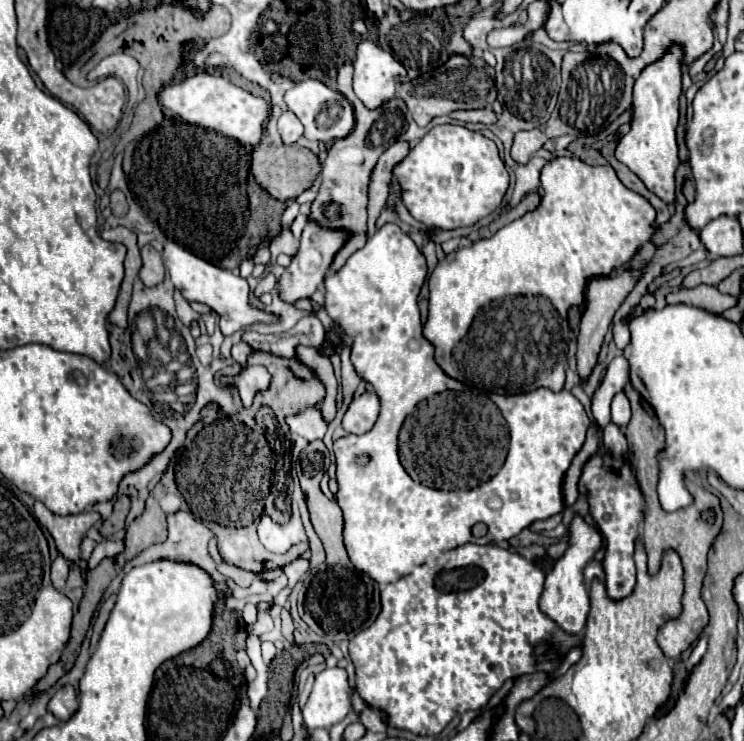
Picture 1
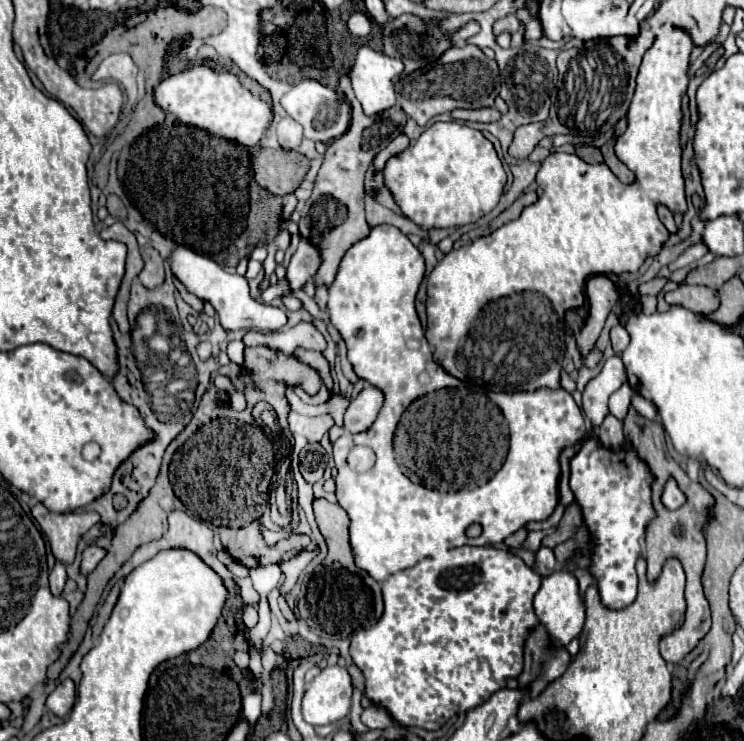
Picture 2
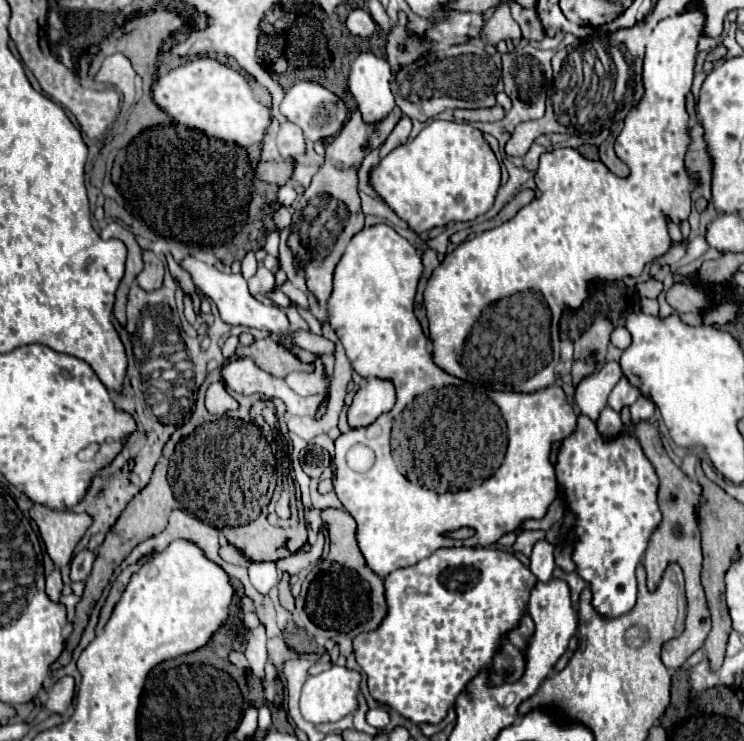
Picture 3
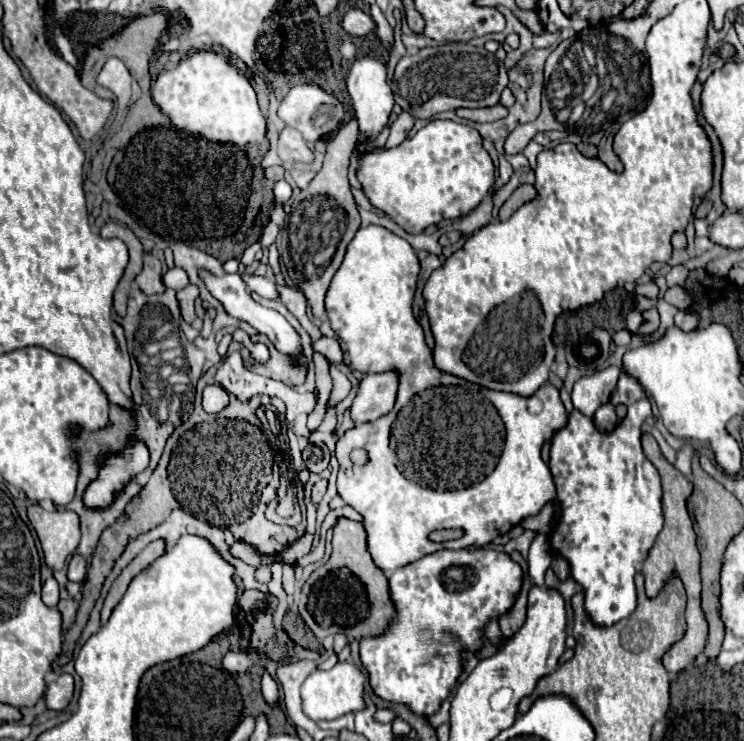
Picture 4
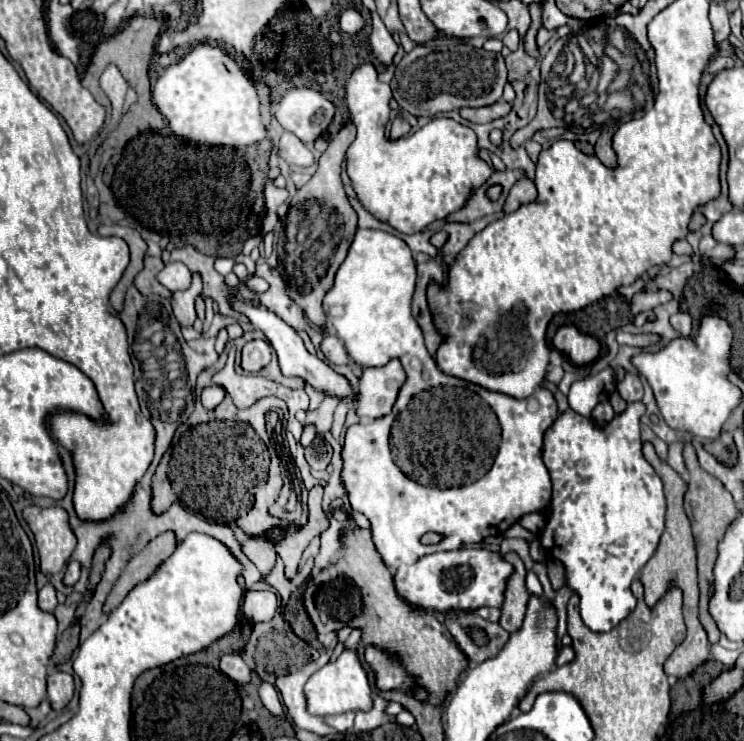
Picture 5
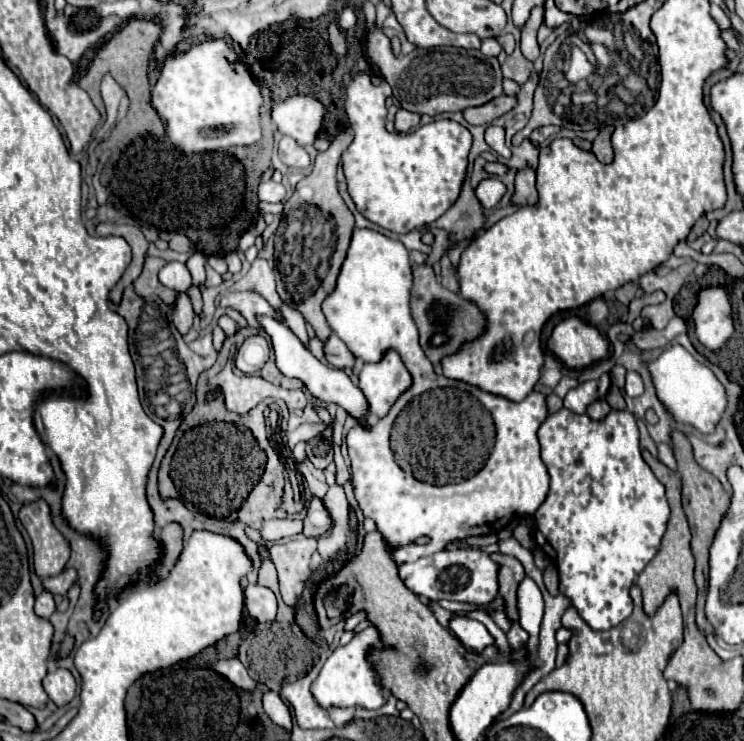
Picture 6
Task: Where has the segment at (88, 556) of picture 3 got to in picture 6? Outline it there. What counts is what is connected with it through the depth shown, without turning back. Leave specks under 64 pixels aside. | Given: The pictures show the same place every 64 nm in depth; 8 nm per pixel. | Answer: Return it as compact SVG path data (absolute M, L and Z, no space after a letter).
M66 568L66 570L62 570L58 576L52 576L52 578L42 580L42 586L44 586L44 590L48 590L48 592L52 592L52 594L66 596L66 592L68 592L68 588L72 586L74 580L76 580L76 570L74 570L74 568Z

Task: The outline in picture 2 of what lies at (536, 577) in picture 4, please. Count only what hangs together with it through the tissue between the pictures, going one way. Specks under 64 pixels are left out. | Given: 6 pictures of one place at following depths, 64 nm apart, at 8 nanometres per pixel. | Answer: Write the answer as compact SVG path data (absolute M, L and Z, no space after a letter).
M540 546L536 550L536 558L534 558L534 570L544 578L544 576L550 576L554 570L556 570L556 558L552 554L552 548L546 548L546 546Z

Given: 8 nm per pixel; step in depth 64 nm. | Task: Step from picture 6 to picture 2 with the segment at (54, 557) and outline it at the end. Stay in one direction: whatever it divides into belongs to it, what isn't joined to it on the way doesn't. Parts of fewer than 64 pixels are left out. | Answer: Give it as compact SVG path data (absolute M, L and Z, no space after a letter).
M36 504L32 508L32 516L40 524L44 536L48 538L54 558L62 564L70 564L74 560L78 540L100 520L96 512L54 514L48 512L42 504Z

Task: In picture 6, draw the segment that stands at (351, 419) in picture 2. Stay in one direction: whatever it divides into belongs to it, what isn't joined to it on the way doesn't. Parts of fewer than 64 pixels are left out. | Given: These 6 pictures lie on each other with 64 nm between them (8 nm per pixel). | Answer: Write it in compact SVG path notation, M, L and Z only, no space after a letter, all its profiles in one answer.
M392 350L384 352L382 360L364 364L358 376L360 390L364 392L370 406L370 414L378 418L384 418L398 396L406 392L412 384L410 372L404 368L400 356Z

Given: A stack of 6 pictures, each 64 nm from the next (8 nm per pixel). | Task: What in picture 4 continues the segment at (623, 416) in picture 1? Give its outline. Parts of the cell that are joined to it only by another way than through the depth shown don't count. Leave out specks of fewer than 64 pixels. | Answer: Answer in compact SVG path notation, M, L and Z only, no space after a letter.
M618 380L618 386L610 398L610 402L616 404L634 404L646 396L644 388L640 388L638 380Z

